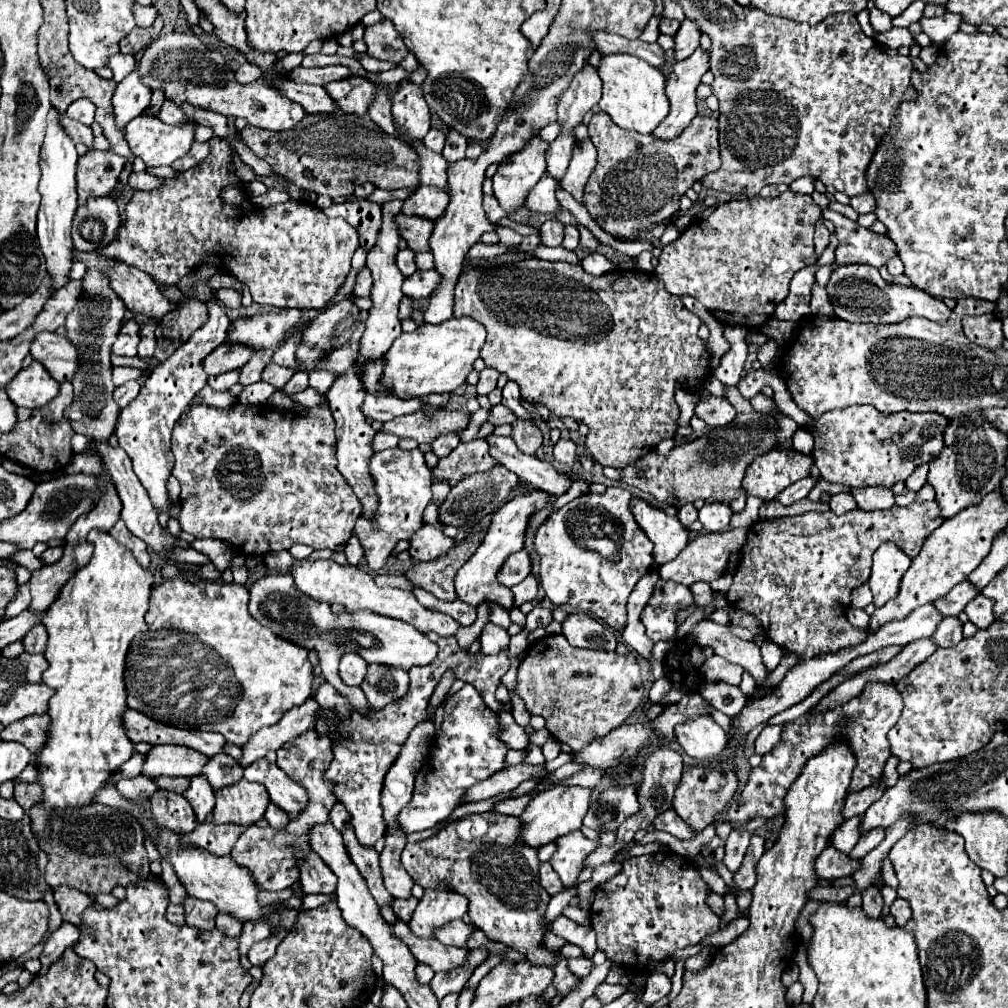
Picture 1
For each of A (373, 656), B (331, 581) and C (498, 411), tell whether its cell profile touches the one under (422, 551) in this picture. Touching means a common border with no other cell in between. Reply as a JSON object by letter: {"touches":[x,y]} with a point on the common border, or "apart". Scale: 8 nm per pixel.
{"A":"apart","B":"apart","C":"apart"}

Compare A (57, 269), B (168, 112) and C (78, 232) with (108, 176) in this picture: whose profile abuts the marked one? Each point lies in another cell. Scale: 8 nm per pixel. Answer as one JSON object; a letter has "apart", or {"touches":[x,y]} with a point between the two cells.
{"A":{"touches":[76,181]},"B":"apart","C":{"touches":[94,197]}}

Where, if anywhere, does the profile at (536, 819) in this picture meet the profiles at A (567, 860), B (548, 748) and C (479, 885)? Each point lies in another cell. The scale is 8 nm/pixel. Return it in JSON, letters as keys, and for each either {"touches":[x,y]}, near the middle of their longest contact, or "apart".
{"A":{"touches":[566,834]},"B":"apart","C":{"touches":[521,838]}}

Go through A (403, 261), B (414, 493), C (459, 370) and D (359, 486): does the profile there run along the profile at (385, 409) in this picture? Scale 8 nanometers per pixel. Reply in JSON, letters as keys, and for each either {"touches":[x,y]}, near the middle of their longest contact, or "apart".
{"A":"apart","B":"apart","C":{"touches":[422,396]},"D":{"touches":[361,407]}}

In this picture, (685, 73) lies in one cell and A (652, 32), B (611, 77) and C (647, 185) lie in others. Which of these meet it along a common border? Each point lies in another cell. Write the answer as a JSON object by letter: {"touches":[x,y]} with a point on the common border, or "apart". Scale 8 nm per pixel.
{"A":"apart","B":{"touches":[669,106]},"C":{"touches":[677,136]}}

